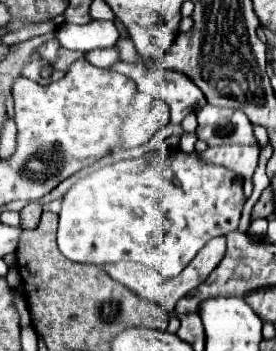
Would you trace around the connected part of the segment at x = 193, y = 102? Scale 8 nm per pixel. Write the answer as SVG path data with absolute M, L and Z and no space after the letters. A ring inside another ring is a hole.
M124 61L116 63L112 69L118 71L118 73L124 73L126 77L130 77L138 85L138 91L154 91L154 100L164 99L170 107L170 123L172 124L180 124L180 121L188 113L196 113L198 109L202 109L202 105L206 105L206 99L202 97L202 91L198 91L198 87L182 73L174 73L174 71L168 71L168 69L148 71L140 63L124 63Z

